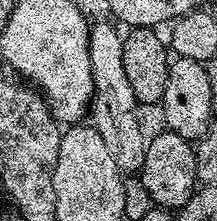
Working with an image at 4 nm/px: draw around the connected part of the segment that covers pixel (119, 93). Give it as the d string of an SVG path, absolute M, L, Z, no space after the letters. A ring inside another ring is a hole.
M95 21L90 24L89 33L89 60L92 66L92 95L89 104L91 110L90 122L101 133L113 161L121 173L127 171L140 172L144 165L146 151L145 135L139 128L137 104L133 97L133 89L129 85L129 77L125 74L123 60L123 35L120 28L111 21Z

